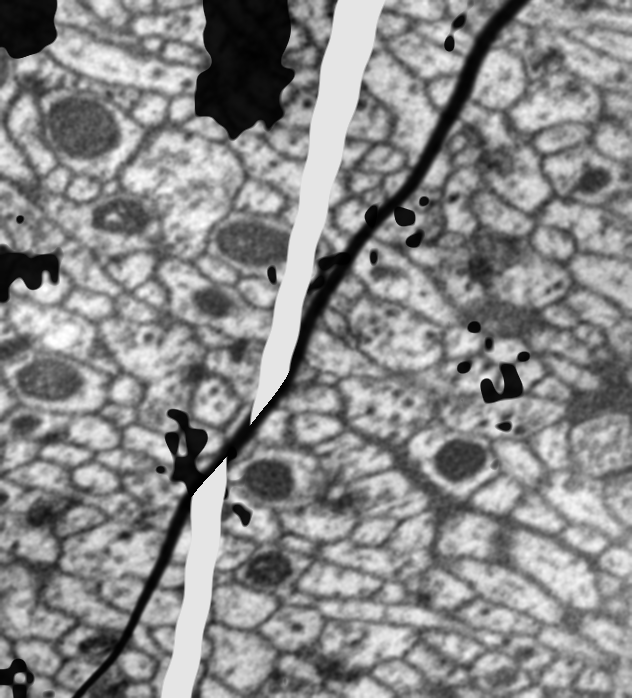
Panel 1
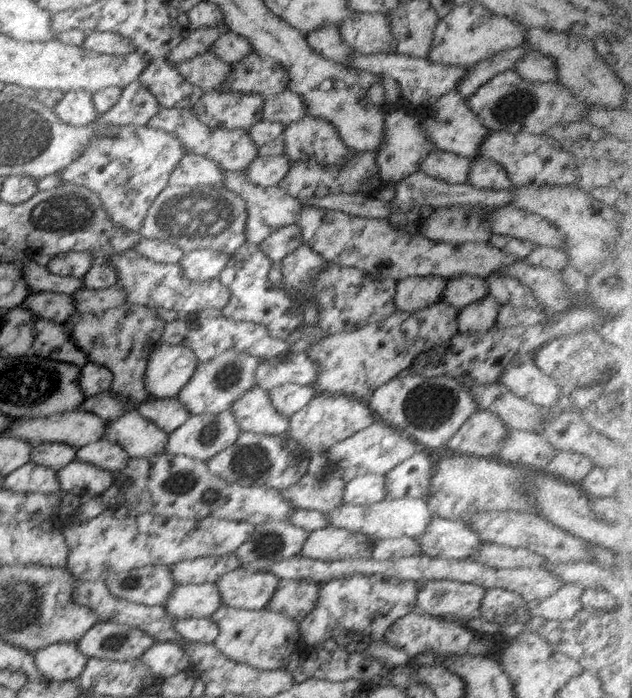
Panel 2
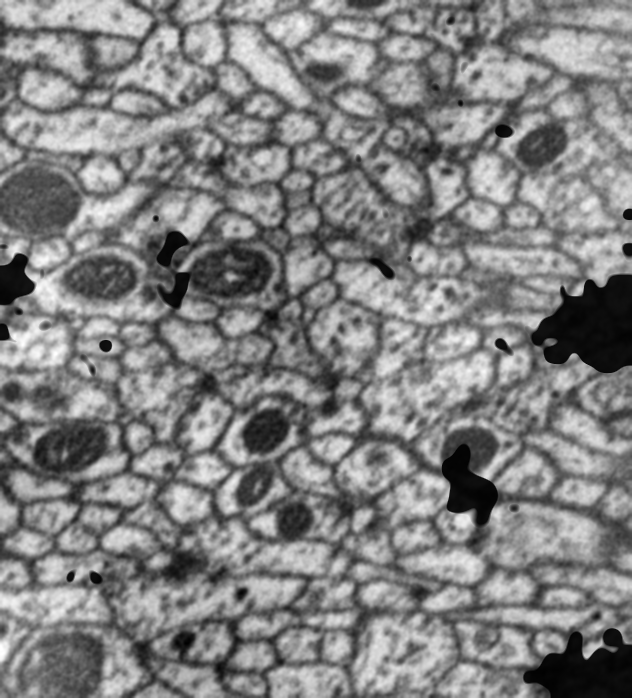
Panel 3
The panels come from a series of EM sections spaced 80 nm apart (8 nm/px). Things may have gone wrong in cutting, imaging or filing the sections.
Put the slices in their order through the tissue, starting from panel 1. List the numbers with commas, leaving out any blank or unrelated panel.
1, 2, 3

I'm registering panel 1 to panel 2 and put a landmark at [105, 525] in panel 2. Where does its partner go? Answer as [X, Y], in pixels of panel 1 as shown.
[106, 531]

